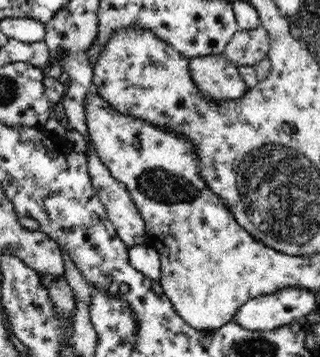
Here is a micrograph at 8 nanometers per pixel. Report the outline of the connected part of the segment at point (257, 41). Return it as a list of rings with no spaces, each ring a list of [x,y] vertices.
[[[259,26],[257,30],[237,32],[235,38],[227,44],[225,56],[237,66],[255,66],[269,56],[271,36],[269,32]]]

